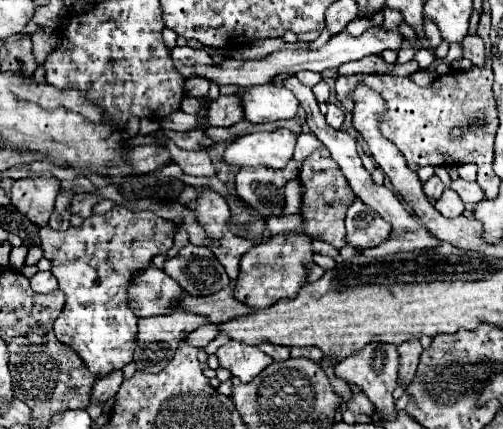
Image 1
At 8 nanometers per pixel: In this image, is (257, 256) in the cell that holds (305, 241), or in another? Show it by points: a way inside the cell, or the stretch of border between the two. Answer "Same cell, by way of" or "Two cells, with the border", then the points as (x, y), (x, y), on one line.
Same cell, by way of (281, 263)

